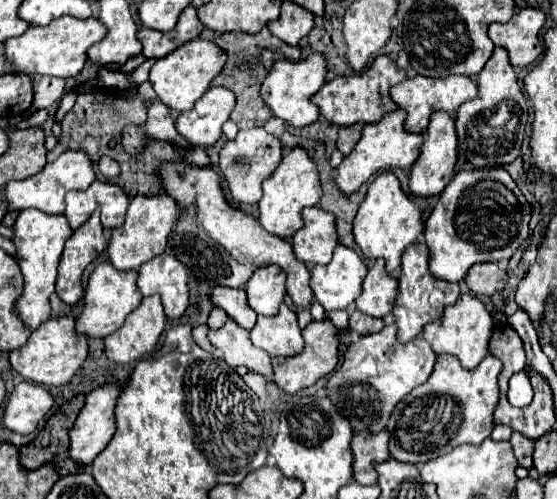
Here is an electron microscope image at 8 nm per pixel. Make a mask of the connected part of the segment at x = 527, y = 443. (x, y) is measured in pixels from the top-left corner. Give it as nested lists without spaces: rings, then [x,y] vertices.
[[[513,432],[511,438],[509,438],[509,442],[513,446],[513,452],[515,452],[515,458],[517,458],[519,466],[523,466],[523,468],[529,470],[533,466],[533,458],[531,458],[533,456],[533,440],[525,438],[523,434]]]

